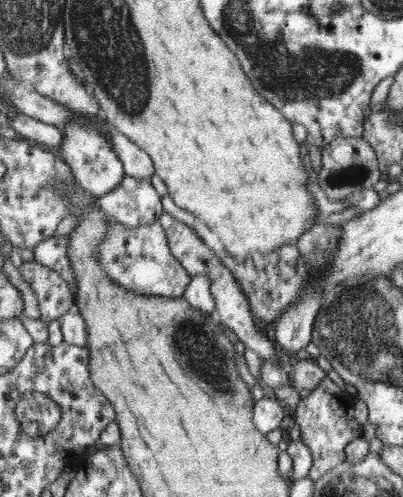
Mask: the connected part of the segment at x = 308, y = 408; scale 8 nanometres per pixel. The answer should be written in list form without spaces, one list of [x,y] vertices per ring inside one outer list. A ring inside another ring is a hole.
[[[324,377],[318,386],[296,406],[295,421],[301,433],[301,441],[310,450],[313,464],[309,471],[312,481],[332,471],[346,461],[345,449],[350,441],[363,435],[363,428],[354,418],[356,398],[342,391],[330,377]]]

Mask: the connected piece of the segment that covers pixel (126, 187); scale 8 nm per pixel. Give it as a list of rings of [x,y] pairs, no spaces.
[[[125,176],[119,188],[100,196],[92,209],[100,207],[114,222],[136,228],[159,222],[163,214],[160,199],[150,180]]]

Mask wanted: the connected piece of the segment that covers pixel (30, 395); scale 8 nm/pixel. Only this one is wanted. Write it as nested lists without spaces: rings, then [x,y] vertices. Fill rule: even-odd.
[[[40,391],[24,392],[15,408],[23,434],[37,440],[50,435],[62,421],[60,405]]]

